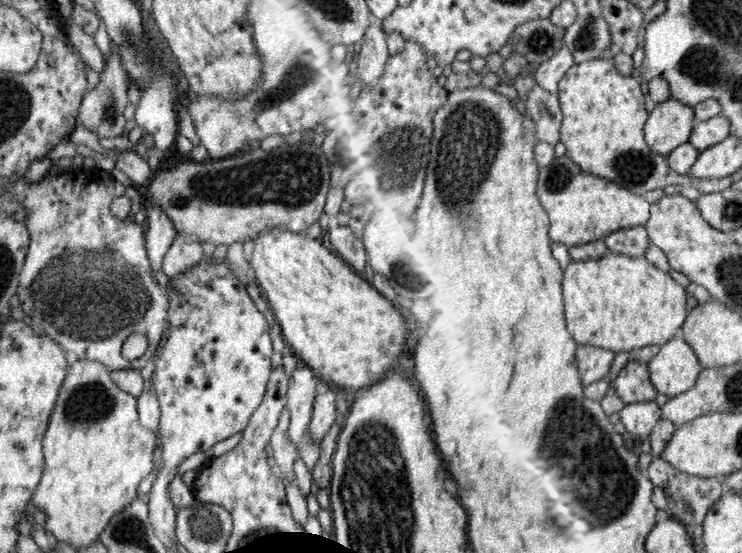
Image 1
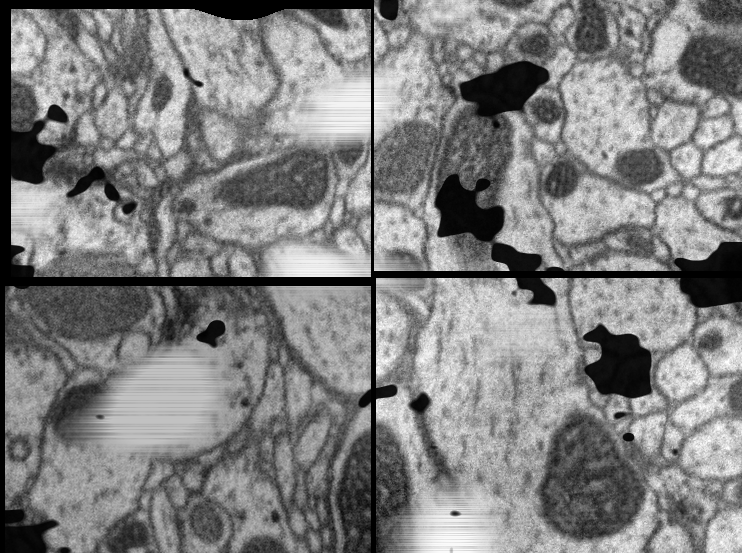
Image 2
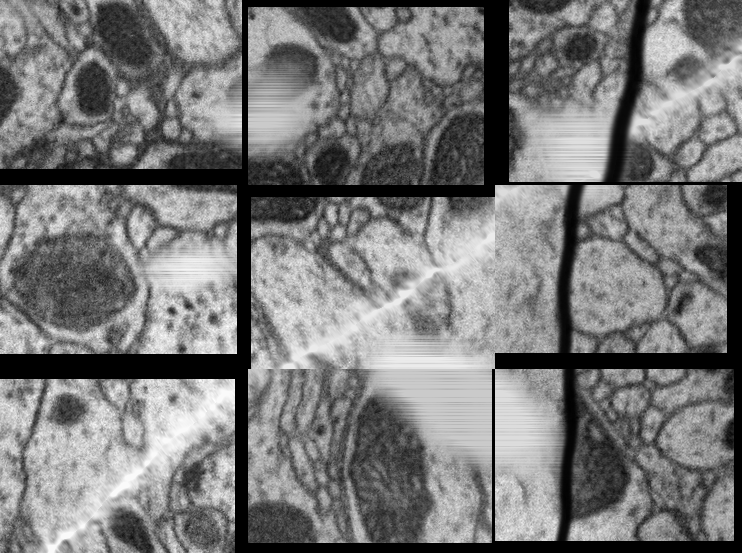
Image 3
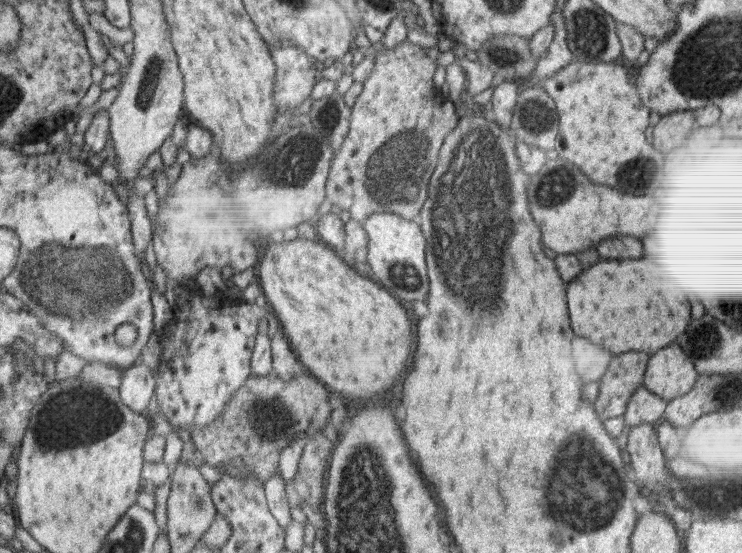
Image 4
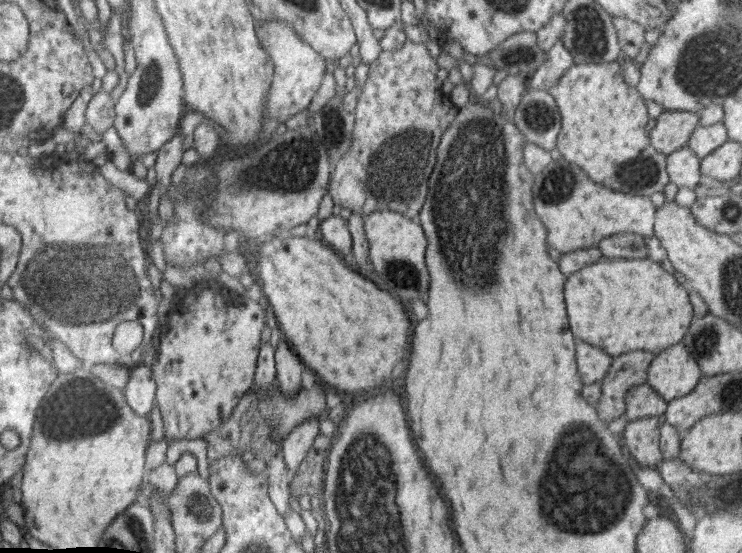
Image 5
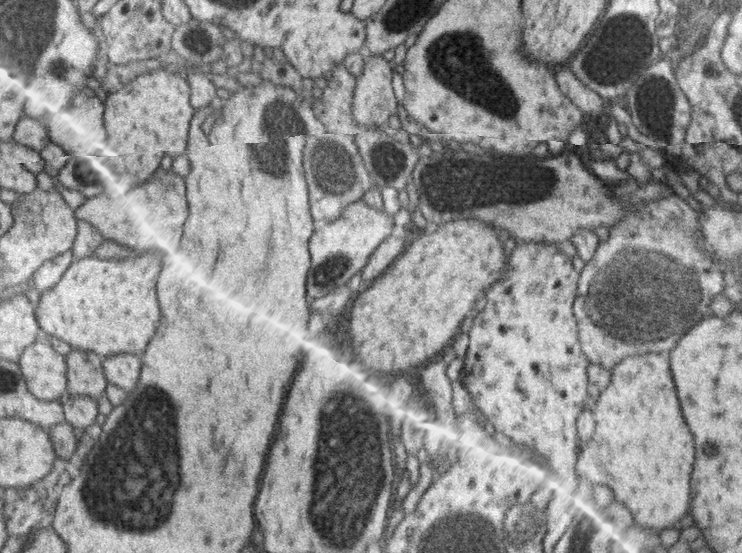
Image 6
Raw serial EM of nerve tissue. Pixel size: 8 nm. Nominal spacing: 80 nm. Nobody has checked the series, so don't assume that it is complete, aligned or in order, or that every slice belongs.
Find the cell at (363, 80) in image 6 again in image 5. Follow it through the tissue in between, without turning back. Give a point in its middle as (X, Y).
(370, 47)

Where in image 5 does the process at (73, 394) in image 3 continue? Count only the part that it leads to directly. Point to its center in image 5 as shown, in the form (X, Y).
(86, 463)

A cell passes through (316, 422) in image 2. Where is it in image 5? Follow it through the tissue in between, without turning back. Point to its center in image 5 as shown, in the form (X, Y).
(296, 447)

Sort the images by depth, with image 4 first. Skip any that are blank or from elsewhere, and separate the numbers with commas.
4, 5, 2, 1, 3, 6

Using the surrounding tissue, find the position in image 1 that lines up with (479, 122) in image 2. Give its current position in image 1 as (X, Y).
(474, 123)

